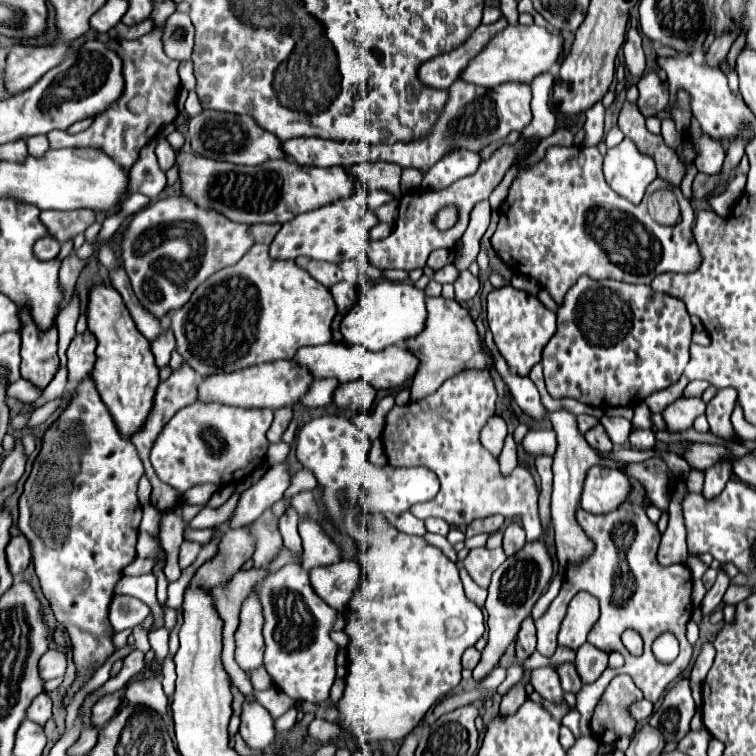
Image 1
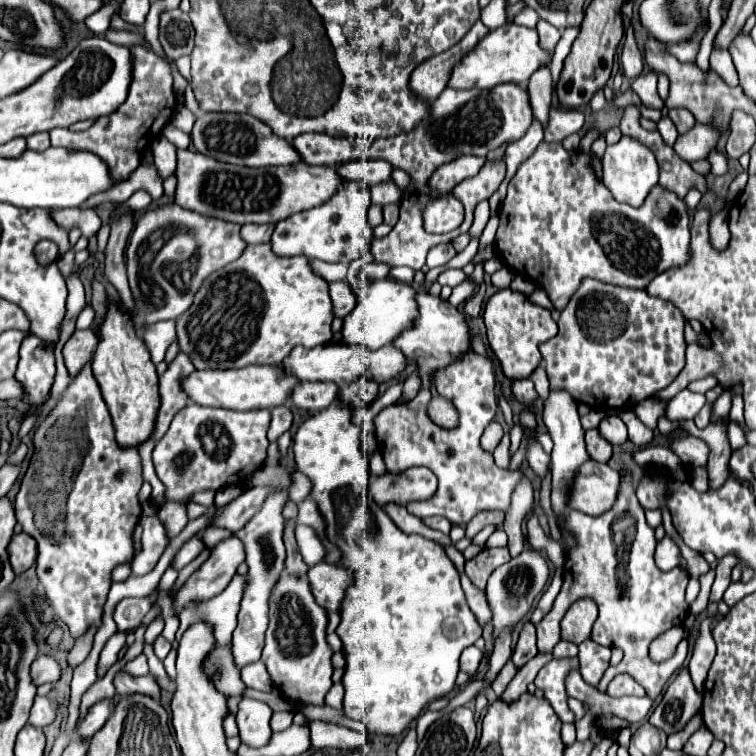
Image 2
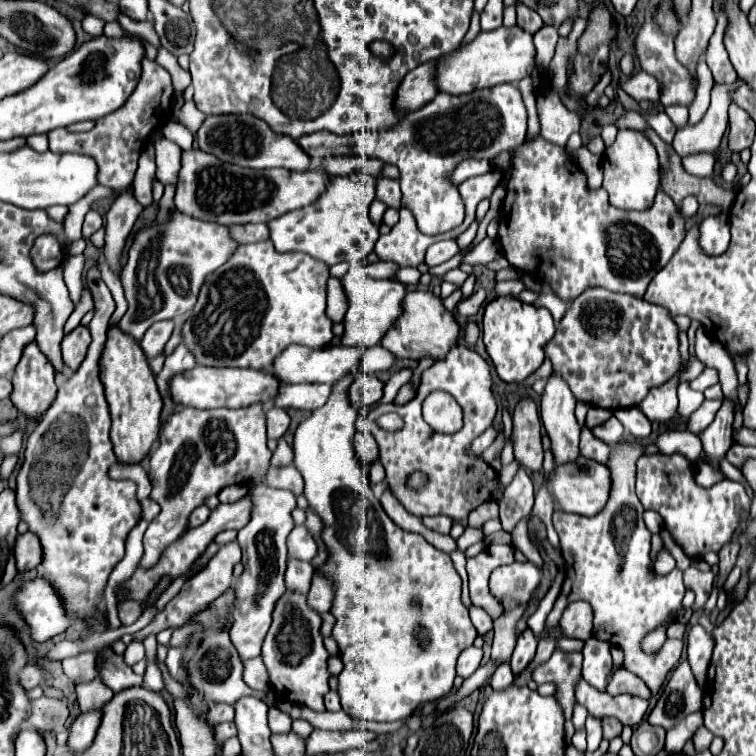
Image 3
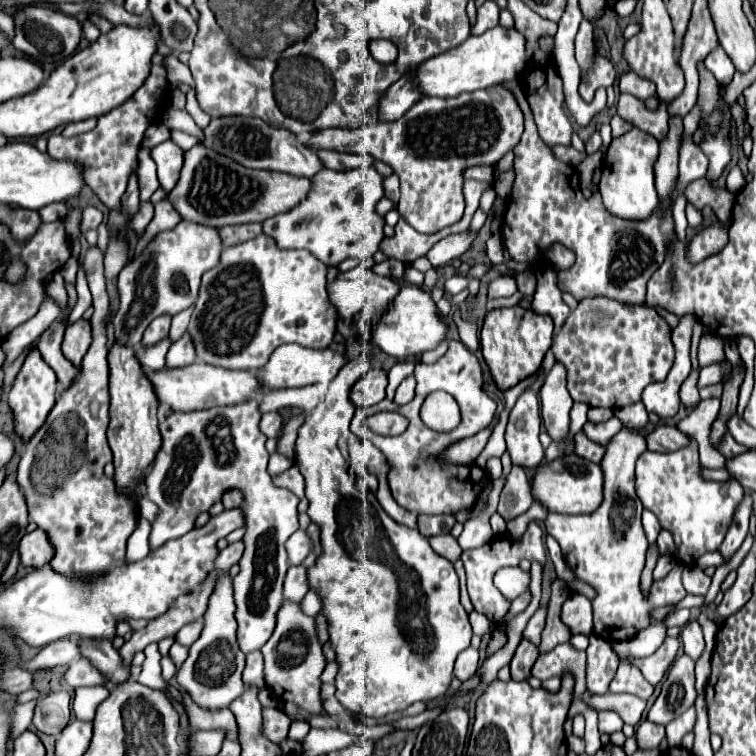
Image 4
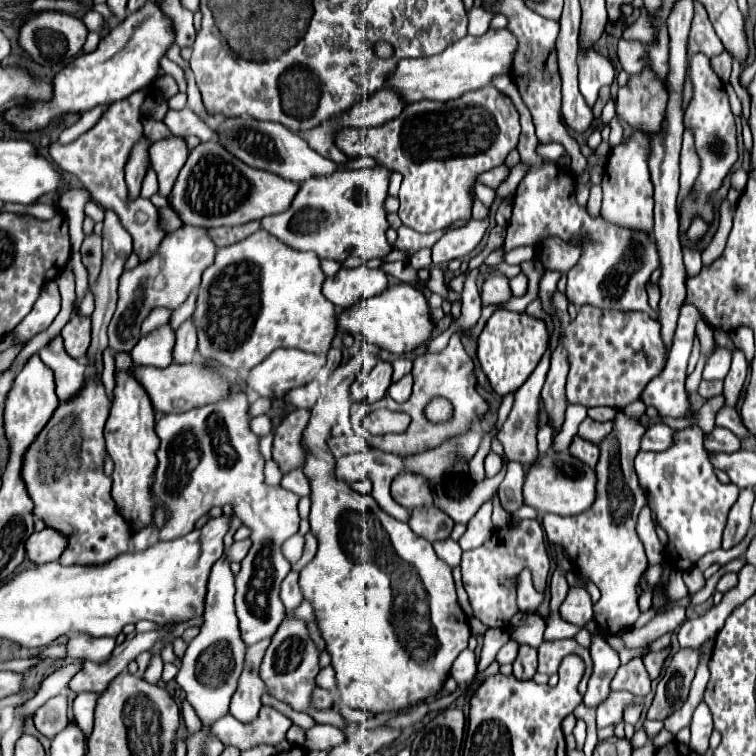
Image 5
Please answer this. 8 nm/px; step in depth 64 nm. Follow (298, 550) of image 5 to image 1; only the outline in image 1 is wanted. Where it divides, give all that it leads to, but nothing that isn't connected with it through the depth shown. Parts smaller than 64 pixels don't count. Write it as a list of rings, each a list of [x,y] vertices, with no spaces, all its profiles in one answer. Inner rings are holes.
[[[316,522],[298,524],[298,534],[302,538],[302,566],[312,570],[316,566],[328,566],[340,560],[340,548],[322,532]]]

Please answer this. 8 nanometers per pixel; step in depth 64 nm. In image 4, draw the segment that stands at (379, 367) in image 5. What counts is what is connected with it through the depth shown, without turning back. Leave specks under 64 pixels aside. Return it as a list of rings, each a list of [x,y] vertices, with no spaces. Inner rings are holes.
[[[372,368],[368,374],[364,374],[352,388],[352,402],[356,406],[374,406],[378,404],[380,400],[384,400],[384,390],[386,390],[386,384],[388,384],[388,372],[382,370],[382,368]],[[358,392],[362,394],[360,398],[360,404],[358,404]]]

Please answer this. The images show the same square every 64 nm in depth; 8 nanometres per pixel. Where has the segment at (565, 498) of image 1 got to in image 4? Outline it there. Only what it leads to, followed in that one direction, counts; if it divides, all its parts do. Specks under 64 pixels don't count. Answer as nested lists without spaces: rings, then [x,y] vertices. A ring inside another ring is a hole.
[[[554,362],[552,370],[546,374],[546,380],[540,388],[540,404],[546,432],[554,440],[566,440],[570,424],[572,398],[566,390],[566,370],[562,362]]]

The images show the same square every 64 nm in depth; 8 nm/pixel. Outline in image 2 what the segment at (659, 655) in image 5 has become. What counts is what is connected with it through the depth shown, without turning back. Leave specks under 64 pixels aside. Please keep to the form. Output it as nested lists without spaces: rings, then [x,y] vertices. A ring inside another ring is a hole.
[[[630,470],[620,472],[620,498],[612,504],[612,510],[600,516],[588,516],[580,512],[566,512],[560,522],[560,532],[564,536],[572,534],[576,544],[566,552],[564,564],[564,584],[552,610],[544,616],[544,620],[536,626],[538,630],[538,650],[552,652],[560,638],[560,620],[566,614],[568,606],[580,598],[590,598],[598,606],[598,618],[594,622],[592,640],[602,646],[618,646],[624,650],[624,660],[616,668],[608,668],[604,678],[598,684],[598,690],[606,690],[608,682],[620,674],[630,674],[638,684],[646,688],[648,698],[656,698],[668,678],[682,668],[688,656],[688,640],[682,640],[676,646],[674,658],[664,662],[652,662],[648,656],[650,642],[666,632],[672,626],[684,622],[688,614],[688,604],[684,600],[684,590],[690,580],[688,572],[682,568],[674,568],[670,572],[662,572],[654,564],[654,548],[656,538],[654,530],[646,524],[644,508],[640,506],[636,492],[632,490],[632,474]]]

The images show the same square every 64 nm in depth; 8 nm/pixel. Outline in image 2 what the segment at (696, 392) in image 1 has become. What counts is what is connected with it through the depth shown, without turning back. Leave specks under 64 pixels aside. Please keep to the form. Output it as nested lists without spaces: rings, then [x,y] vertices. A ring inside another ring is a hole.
[[[708,376],[708,378],[702,378],[702,380],[696,380],[696,382],[690,382],[690,384],[688,384],[688,388],[690,388],[692,392],[706,392],[706,390],[714,388],[716,384],[718,384],[718,382],[716,382],[716,378]]]

